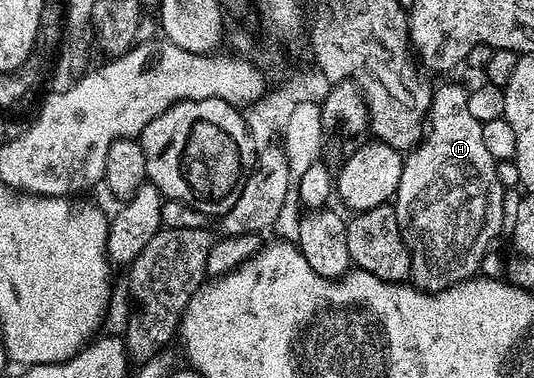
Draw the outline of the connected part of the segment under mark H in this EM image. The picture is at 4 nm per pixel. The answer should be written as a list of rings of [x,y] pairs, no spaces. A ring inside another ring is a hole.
[[[447,82],[443,87],[436,89],[431,96],[431,107],[427,113],[425,123],[425,133],[418,146],[404,157],[403,171],[401,172],[400,185],[395,190],[393,205],[397,224],[401,228],[403,243],[407,245],[407,252],[411,255],[409,267],[410,281],[420,290],[428,292],[438,292],[449,290],[455,283],[463,282],[476,273],[475,261],[486,252],[491,246],[491,241],[503,230],[503,182],[499,179],[499,170],[495,167],[495,158],[491,155],[491,150],[487,147],[487,138],[483,135],[484,123],[477,120],[477,116],[472,116],[469,112],[469,90],[468,87],[458,86],[455,82]]]

